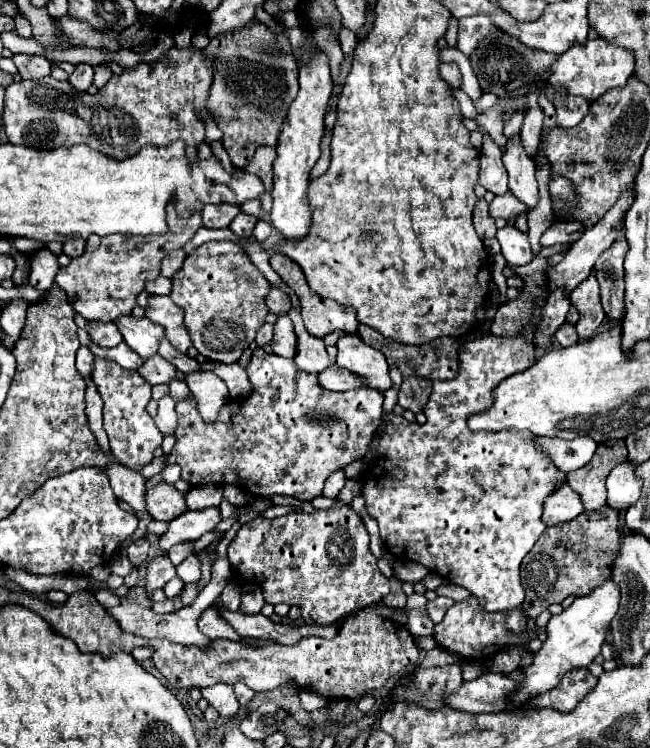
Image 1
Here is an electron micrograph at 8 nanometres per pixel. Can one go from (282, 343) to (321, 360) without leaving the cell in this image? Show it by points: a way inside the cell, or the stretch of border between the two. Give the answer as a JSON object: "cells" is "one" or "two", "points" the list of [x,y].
{"cells":"two","points":[[288,314],[289,318],[291,318],[291,320],[293,321],[295,334],[297,334],[298,338],[297,353],[293,359]]}

